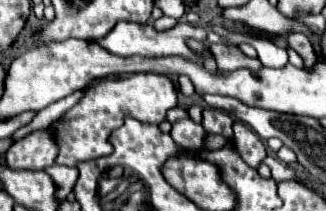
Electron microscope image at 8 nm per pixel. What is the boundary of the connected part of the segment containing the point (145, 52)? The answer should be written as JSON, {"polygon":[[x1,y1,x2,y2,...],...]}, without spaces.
{"polygon":[[120,21,120,23,118,23,104,39,100,39,98,43,100,43,104,49,108,49,110,53,124,55,124,57,128,57,128,55,142,55,142,57,168,57,168,55,180,55,180,57,184,57,184,59,190,59,190,61,202,65,204,57,202,57,202,55,196,55,196,53,186,45,188,39,200,41,206,49,210,47,208,41,206,41,206,29,204,29,204,27,200,27,200,25,190,25,190,23,182,23,182,21,180,21,176,27,168,29,168,31,156,31,150,23,138,25,138,23]]}

